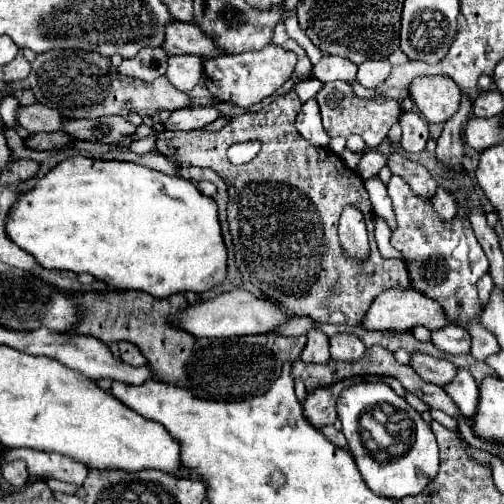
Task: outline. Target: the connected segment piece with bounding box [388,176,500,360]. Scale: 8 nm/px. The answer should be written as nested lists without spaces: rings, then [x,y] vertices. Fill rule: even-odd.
[[[394,176],[390,180],[388,196],[392,198],[392,210],[396,216],[396,230],[392,232],[390,242],[404,256],[410,286],[420,294],[436,300],[442,306],[446,318],[462,326],[470,334],[470,354],[476,360],[486,360],[488,356],[500,352],[496,336],[480,326],[482,304],[478,300],[476,282],[484,274],[484,270],[488,270],[488,258],[482,246],[476,242],[468,220],[454,216],[450,222],[444,222],[434,212],[432,200],[426,196],[416,196],[400,176]]]

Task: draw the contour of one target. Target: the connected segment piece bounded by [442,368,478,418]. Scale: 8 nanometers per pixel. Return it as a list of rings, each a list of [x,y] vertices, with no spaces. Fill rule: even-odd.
[[[458,368],[452,382],[442,386],[444,392],[456,402],[458,410],[468,418],[472,416],[472,410],[476,410],[476,398],[478,398],[478,384],[474,382],[472,374],[464,368]]]

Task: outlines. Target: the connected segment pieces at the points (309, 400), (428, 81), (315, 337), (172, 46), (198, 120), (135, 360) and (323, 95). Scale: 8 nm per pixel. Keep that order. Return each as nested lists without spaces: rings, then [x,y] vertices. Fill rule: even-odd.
[[[346,378],[346,380],[340,380],[336,384],[322,386],[322,388],[316,388],[312,392],[308,392],[306,400],[304,400],[304,406],[302,406],[306,420],[314,428],[334,424],[336,422],[336,412],[334,412],[336,398],[340,396],[340,390],[344,390],[352,384],[356,384],[356,378]]]
[[[416,78],[410,86],[410,96],[416,102],[420,114],[430,122],[446,122],[460,108],[460,88],[450,78]]]
[[[310,330],[308,332],[308,344],[300,356],[304,362],[316,362],[324,364],[330,360],[330,346],[328,346],[328,336],[322,330]]]
[[[176,22],[176,26],[168,26],[164,50],[168,54],[196,54],[204,58],[220,56],[220,48],[206,36],[200,28],[184,22]]]
[[[202,106],[202,108],[182,108],[174,110],[164,130],[202,130],[204,126],[212,124],[220,116],[216,106]]]
[[[120,342],[118,346],[120,346],[120,358],[122,358],[122,362],[126,362],[130,366],[144,366],[146,364],[146,358],[142,356],[142,352],[134,344]]]
[[[336,80],[330,84],[324,84],[324,88],[316,94],[316,100],[320,104],[320,112],[322,112],[322,122],[324,128],[328,132],[328,136],[342,136],[348,138],[350,134],[360,134],[366,142],[368,148],[378,148],[384,138],[388,136],[388,130],[394,122],[398,122],[400,118],[400,104],[396,100],[390,98],[376,98],[376,100],[360,100],[352,94],[352,88],[348,82]]]

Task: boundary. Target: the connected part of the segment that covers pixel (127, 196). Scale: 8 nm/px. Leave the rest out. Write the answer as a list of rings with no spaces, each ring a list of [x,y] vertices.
[[[70,156],[58,162],[34,188],[24,192],[10,208],[6,234],[44,268],[88,272],[120,290],[140,290],[156,298],[178,292],[204,292],[226,278],[226,246],[220,232],[216,202],[198,192],[182,176],[166,176],[134,162],[92,160]]]

